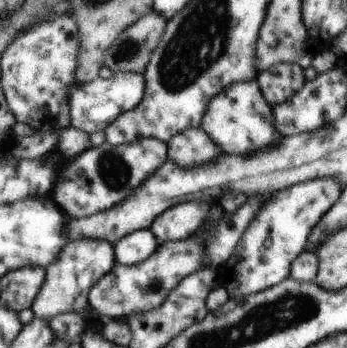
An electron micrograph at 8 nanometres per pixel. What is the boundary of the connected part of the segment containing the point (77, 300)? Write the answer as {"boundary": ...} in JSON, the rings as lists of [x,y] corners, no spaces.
{"boundary":[[[81,238],[65,243],[57,261],[46,267],[45,284],[30,307],[35,317],[48,321],[64,313],[89,314],[88,305],[91,288],[117,263],[115,245],[105,240]]]}

